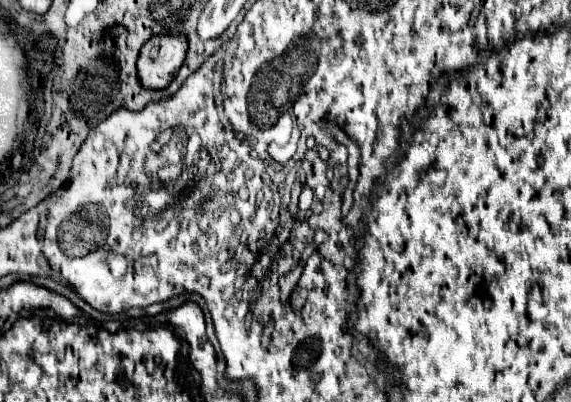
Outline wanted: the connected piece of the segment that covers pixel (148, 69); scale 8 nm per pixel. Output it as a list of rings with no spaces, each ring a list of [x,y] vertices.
[[[156,35],[152,37],[138,57],[138,75],[146,89],[166,89],[188,53],[186,35]]]

